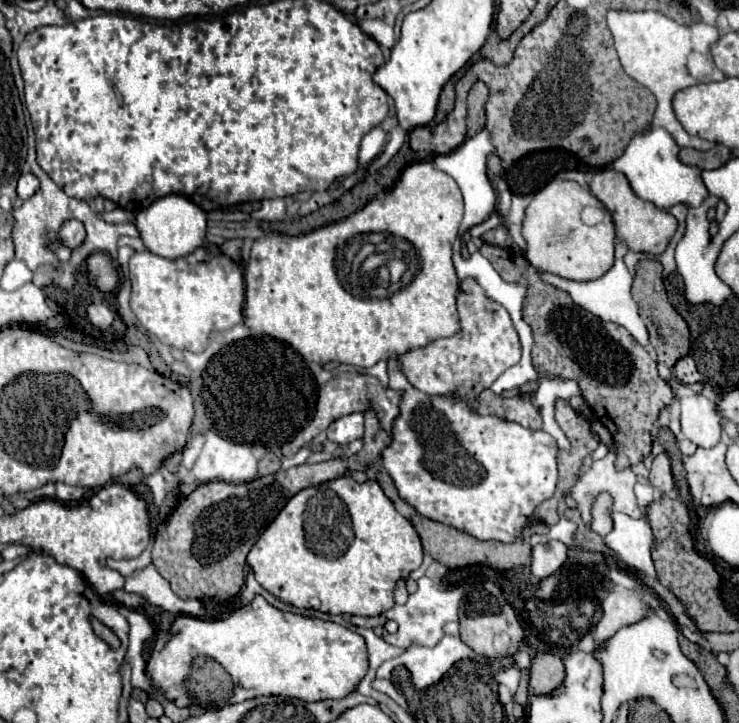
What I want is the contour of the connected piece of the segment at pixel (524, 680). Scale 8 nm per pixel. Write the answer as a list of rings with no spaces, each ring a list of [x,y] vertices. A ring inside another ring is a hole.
[[[522,670],[522,678],[520,678],[520,684],[516,690],[516,700],[522,706],[526,706],[526,702],[528,702],[528,670]]]

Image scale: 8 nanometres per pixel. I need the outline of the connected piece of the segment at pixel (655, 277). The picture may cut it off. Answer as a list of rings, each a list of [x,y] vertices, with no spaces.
[[[656,258],[640,260],[636,264],[632,296],[634,296],[636,304],[638,304],[640,318],[644,320],[644,324],[648,328],[650,344],[652,344],[652,350],[656,352],[656,360],[666,364],[668,368],[672,368],[682,356],[688,354],[688,350],[690,350],[690,334],[688,334],[688,326],[682,320],[682,316],[668,302],[668,296],[666,296],[664,284],[662,284],[662,264]]]

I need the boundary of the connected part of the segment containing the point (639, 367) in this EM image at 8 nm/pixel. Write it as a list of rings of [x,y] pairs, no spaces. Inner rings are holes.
[[[484,244],[480,248],[480,254],[484,254],[484,258],[490,260],[494,270],[506,282],[526,286],[526,300],[524,300],[522,316],[532,326],[532,334],[534,334],[532,364],[538,370],[538,374],[542,378],[576,380],[580,386],[582,398],[590,404],[590,408],[594,412],[604,412],[604,414],[596,414],[598,420],[600,422],[616,422],[616,426],[608,428],[608,430],[624,430],[624,434],[612,434],[614,444],[616,444],[616,468],[624,470],[624,468],[640,464],[650,454],[654,422],[672,404],[672,398],[674,398],[668,382],[664,382],[660,378],[658,368],[656,368],[656,360],[650,356],[650,352],[644,350],[632,338],[632,334],[628,334],[628,330],[624,330],[622,326],[596,318],[594,314],[576,306],[572,302],[572,298],[568,298],[568,294],[564,294],[562,290],[556,290],[552,286],[544,286],[544,282],[540,282],[540,274],[524,260],[522,254],[518,256],[508,248],[500,248],[500,246],[492,246],[492,244]]]

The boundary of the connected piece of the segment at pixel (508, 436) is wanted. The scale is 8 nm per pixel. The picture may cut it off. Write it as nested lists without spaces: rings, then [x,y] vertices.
[[[390,360],[388,362],[388,374],[390,374],[390,382],[388,382],[388,388],[392,390],[398,390],[402,392],[402,398],[400,398],[400,414],[396,416],[394,420],[394,426],[392,426],[392,442],[382,450],[382,466],[388,470],[388,474],[392,476],[396,488],[398,488],[398,494],[404,502],[408,502],[418,514],[434,520],[434,522],[440,522],[440,524],[446,524],[446,526],[452,526],[452,528],[458,528],[478,540],[498,540],[498,542],[514,542],[524,526],[528,524],[528,520],[532,518],[532,512],[538,504],[542,504],[544,500],[548,500],[554,490],[556,490],[556,482],[558,482],[558,470],[556,470],[556,452],[558,452],[558,446],[556,446],[556,440],[546,434],[544,430],[528,430],[516,422],[508,422],[508,420],[502,420],[498,416],[482,416],[478,414],[474,408],[468,406],[468,402],[460,396],[428,396],[424,392],[420,392],[418,388],[414,388],[406,376],[398,370],[396,362]]]

